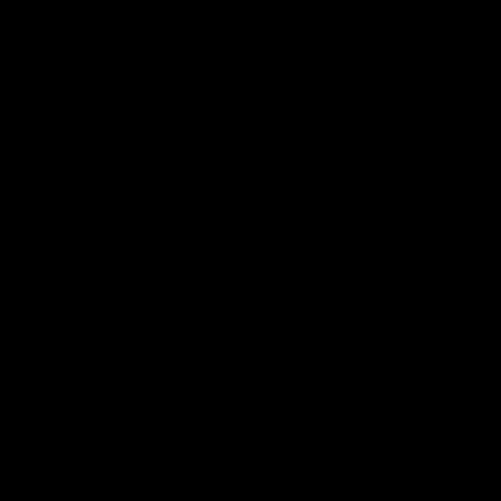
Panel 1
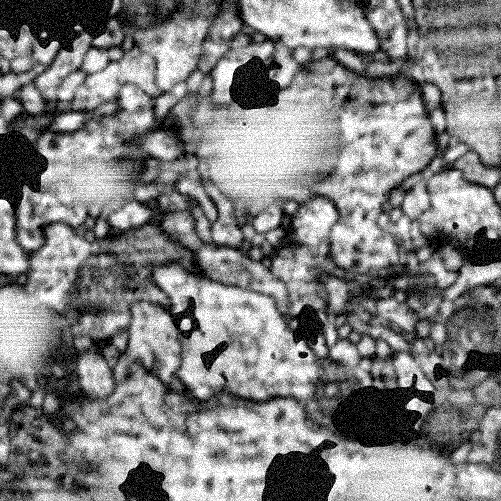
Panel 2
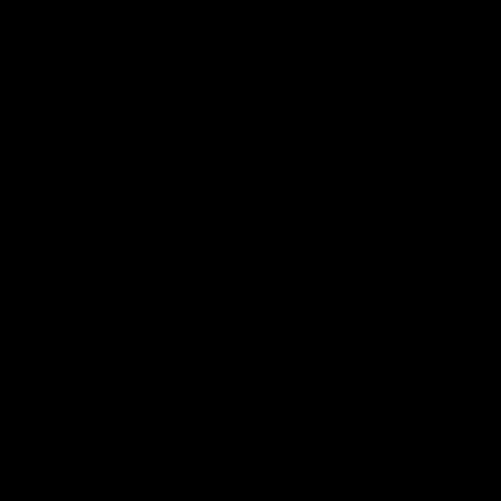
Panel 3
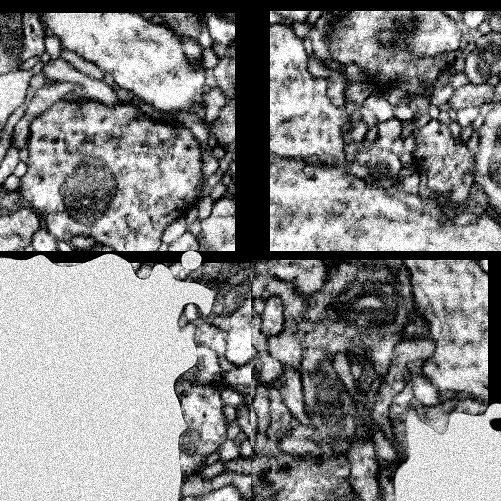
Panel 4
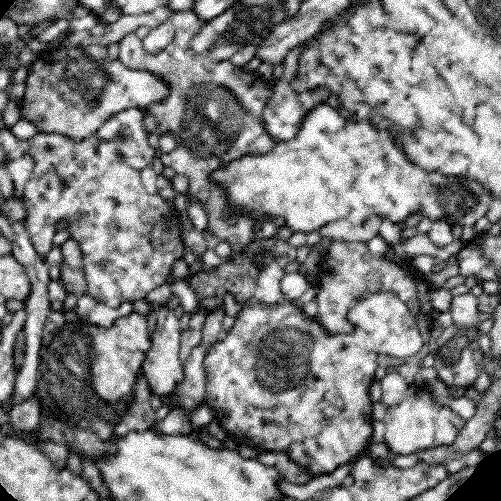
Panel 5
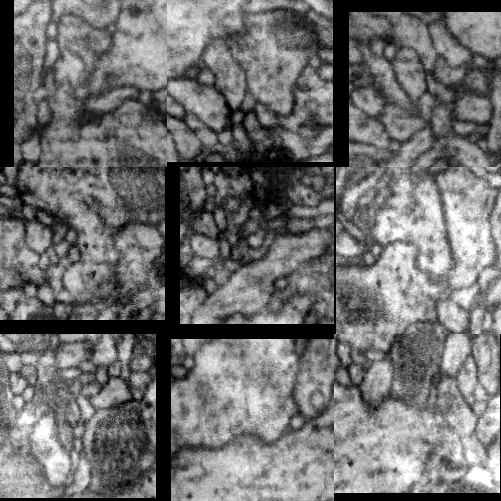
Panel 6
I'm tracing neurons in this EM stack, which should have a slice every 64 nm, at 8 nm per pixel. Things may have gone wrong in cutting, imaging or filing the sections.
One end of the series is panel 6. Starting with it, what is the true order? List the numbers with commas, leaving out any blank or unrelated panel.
6, 2, 5, 4

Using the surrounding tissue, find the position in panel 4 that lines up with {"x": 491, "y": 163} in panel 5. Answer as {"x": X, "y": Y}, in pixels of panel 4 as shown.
{"x": 374, "y": 218}

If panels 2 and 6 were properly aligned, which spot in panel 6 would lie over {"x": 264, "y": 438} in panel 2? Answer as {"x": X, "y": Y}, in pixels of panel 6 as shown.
{"x": 215, "y": 482}

